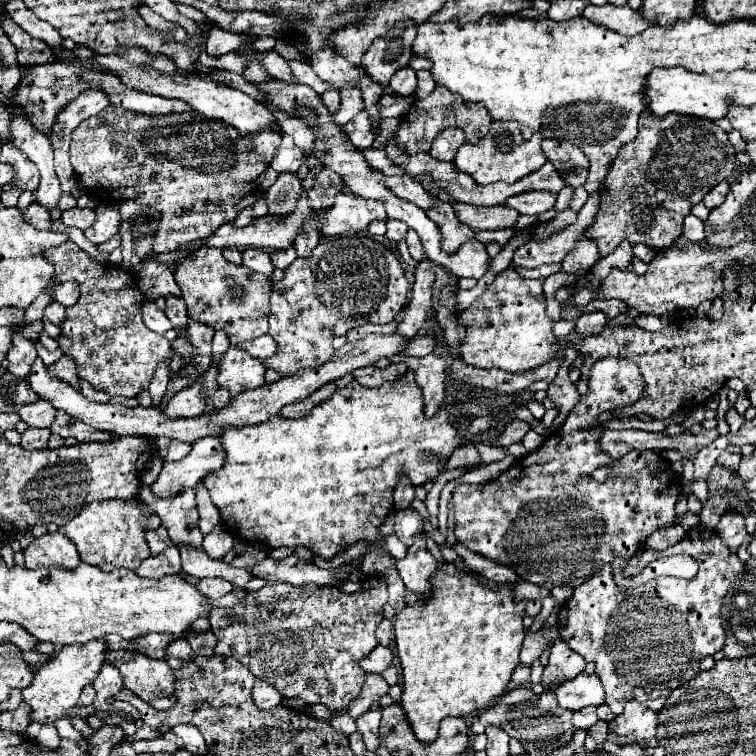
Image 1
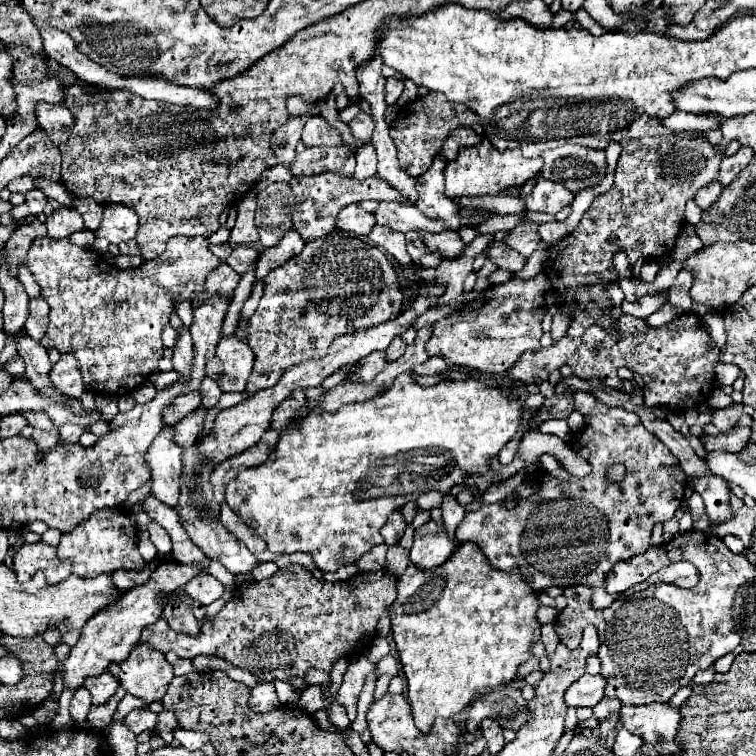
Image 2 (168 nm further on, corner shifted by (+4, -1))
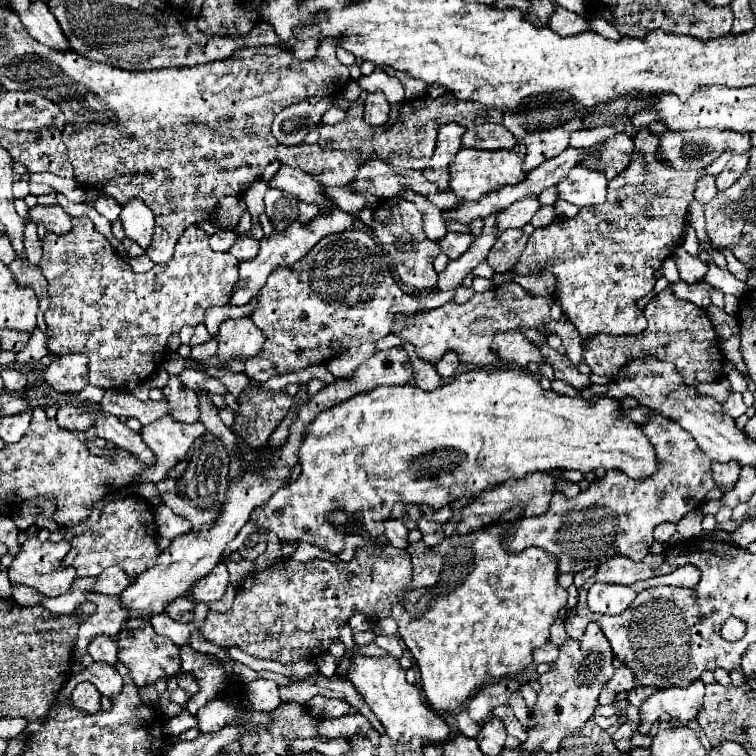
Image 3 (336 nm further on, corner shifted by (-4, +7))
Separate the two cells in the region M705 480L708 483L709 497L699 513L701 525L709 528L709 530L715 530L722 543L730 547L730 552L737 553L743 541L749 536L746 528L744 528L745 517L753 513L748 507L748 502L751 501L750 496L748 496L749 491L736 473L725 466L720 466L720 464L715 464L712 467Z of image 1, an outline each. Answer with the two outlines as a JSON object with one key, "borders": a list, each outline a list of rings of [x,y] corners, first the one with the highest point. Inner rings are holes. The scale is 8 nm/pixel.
{"borders":[[[[715,464],[705,480],[708,483],[709,497],[699,513],[703,527],[715,530],[726,511],[738,512],[742,517],[753,513],[748,507],[748,502],[751,501],[749,491],[736,473]]],[[[726,511],[719,521],[718,527],[715,528],[719,539],[722,543],[730,547],[730,552],[737,553],[741,544],[749,536],[744,528],[745,517],[738,515],[738,512]]]]}

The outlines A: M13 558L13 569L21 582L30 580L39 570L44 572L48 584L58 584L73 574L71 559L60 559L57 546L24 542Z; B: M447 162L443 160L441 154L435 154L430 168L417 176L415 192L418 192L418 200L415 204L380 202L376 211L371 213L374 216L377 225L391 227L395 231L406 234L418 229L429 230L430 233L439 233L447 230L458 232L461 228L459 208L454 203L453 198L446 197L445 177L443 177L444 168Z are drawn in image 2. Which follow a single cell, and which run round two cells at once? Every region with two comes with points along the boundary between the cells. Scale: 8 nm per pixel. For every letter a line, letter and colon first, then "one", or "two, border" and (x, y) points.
A: one
B: two, border (415, 204), (427, 216), (439, 220), (447, 229)

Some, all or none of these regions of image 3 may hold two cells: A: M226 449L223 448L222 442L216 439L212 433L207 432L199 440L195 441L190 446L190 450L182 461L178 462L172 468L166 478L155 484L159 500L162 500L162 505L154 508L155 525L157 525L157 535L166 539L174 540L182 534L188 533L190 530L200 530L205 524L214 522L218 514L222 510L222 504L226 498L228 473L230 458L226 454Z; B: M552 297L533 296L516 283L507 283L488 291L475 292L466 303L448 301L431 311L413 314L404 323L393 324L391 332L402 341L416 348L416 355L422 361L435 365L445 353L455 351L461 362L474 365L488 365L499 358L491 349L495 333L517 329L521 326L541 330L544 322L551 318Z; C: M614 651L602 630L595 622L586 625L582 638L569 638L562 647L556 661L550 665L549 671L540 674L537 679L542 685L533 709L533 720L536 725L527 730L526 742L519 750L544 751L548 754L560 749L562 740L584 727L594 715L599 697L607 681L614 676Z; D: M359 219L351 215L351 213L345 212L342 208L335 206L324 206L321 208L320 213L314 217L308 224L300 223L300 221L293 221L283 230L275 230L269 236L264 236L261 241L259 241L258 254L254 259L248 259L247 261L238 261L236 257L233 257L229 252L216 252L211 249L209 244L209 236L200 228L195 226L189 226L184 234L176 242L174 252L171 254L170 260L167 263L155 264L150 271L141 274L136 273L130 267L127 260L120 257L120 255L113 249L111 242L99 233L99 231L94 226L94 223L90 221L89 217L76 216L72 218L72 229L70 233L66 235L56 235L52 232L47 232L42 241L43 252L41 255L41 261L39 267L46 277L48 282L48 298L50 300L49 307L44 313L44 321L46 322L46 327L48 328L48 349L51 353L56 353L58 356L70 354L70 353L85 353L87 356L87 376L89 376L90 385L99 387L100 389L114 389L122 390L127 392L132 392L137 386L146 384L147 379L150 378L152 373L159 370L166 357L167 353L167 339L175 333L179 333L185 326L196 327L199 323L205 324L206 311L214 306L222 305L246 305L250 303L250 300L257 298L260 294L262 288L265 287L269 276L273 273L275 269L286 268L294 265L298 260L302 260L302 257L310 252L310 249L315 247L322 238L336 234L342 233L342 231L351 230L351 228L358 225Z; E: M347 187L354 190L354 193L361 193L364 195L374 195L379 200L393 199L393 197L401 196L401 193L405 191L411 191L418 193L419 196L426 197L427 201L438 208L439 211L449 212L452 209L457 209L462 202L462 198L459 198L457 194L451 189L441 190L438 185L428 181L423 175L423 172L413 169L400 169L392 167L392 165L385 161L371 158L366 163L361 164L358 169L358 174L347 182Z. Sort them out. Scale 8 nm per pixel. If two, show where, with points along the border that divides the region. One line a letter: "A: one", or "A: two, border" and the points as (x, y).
A: two, border (163, 504), (185, 518), (190, 523), (192, 529)
B: one
C: one
D: two, border (241, 261), (238, 264), (238, 279), (233, 288), (229, 304)
E: one

